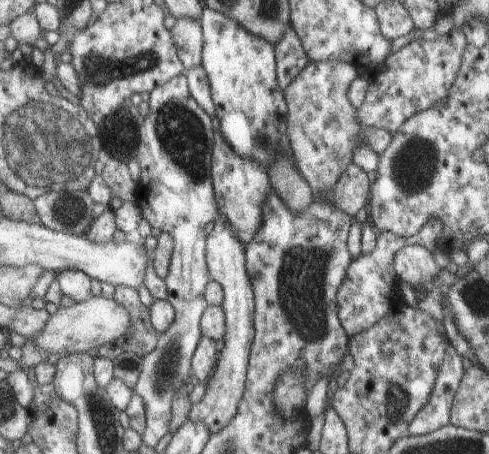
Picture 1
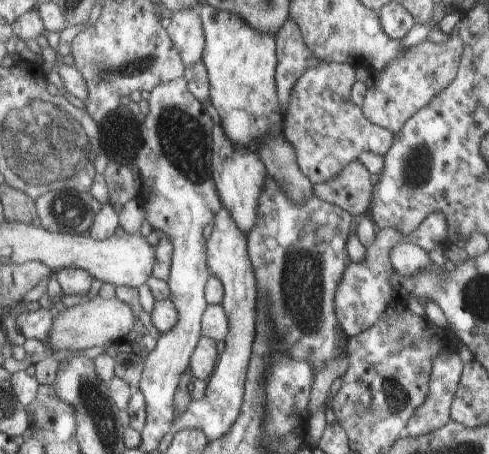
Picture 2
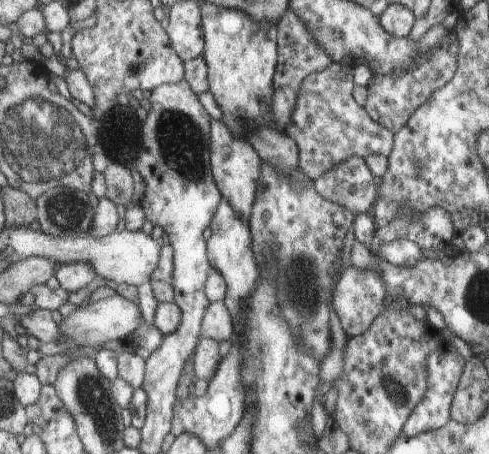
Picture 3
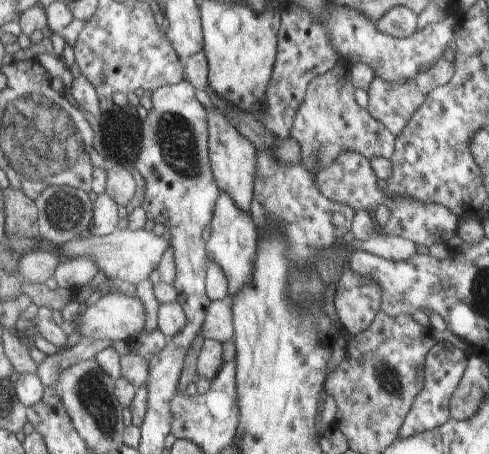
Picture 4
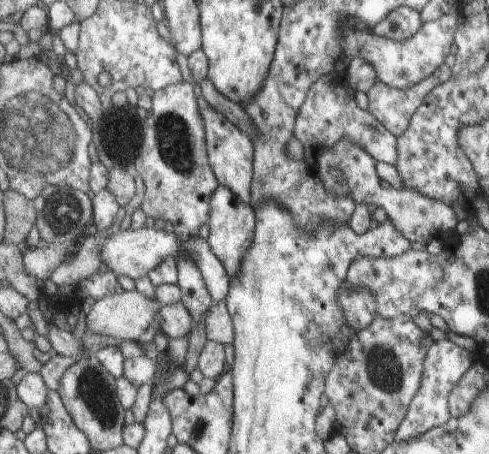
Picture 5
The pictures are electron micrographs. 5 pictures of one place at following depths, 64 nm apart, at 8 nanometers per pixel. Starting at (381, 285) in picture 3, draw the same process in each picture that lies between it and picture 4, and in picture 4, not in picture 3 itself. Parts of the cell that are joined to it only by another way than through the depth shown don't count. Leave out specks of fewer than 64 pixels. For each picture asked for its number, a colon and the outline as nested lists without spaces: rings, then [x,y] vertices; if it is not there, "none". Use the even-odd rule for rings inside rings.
4: [[[345,270],[333,298],[335,314],[347,336],[365,332],[381,310],[381,288]]]

